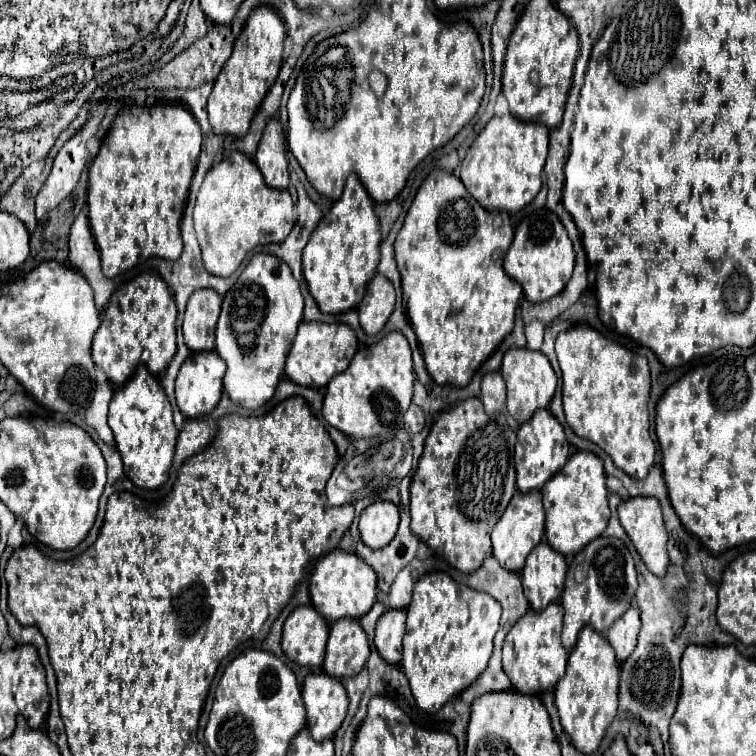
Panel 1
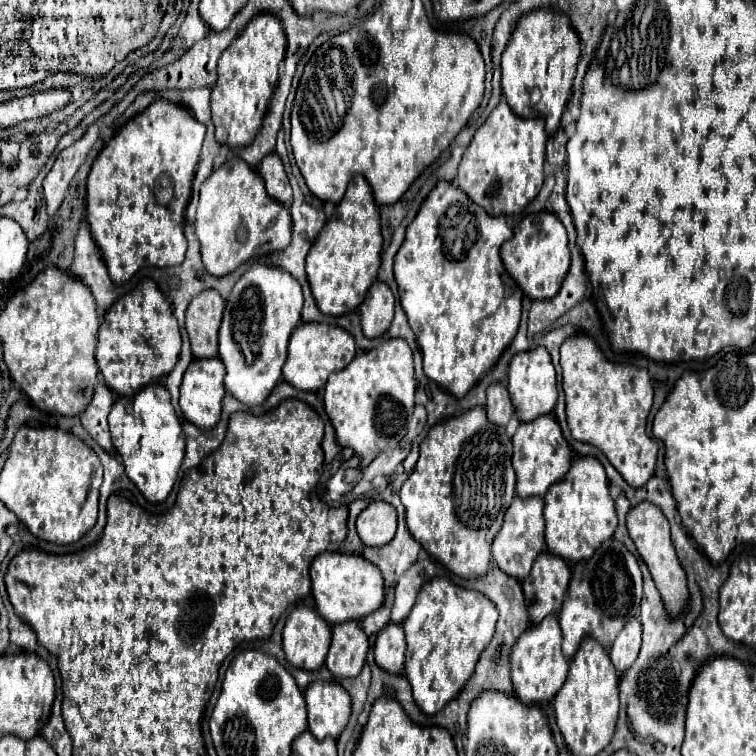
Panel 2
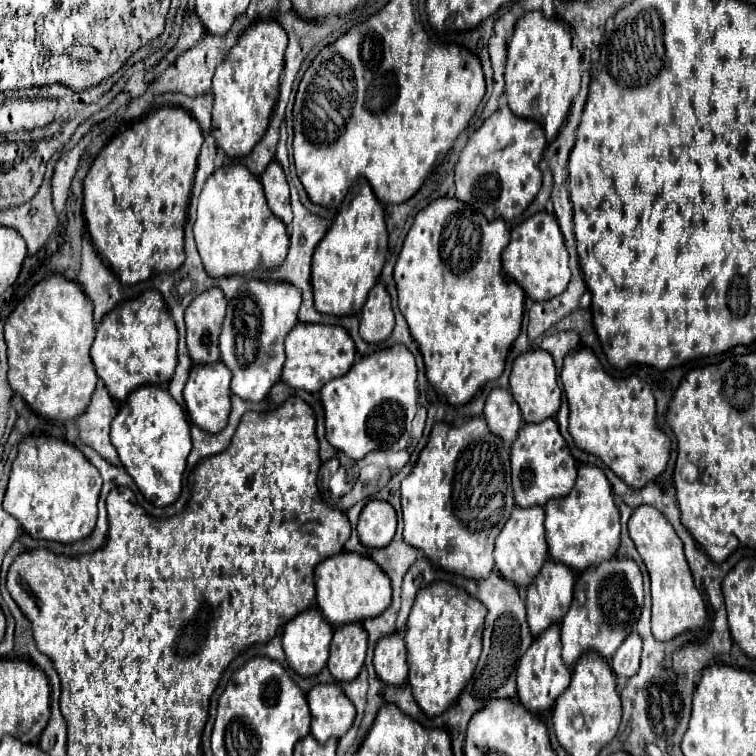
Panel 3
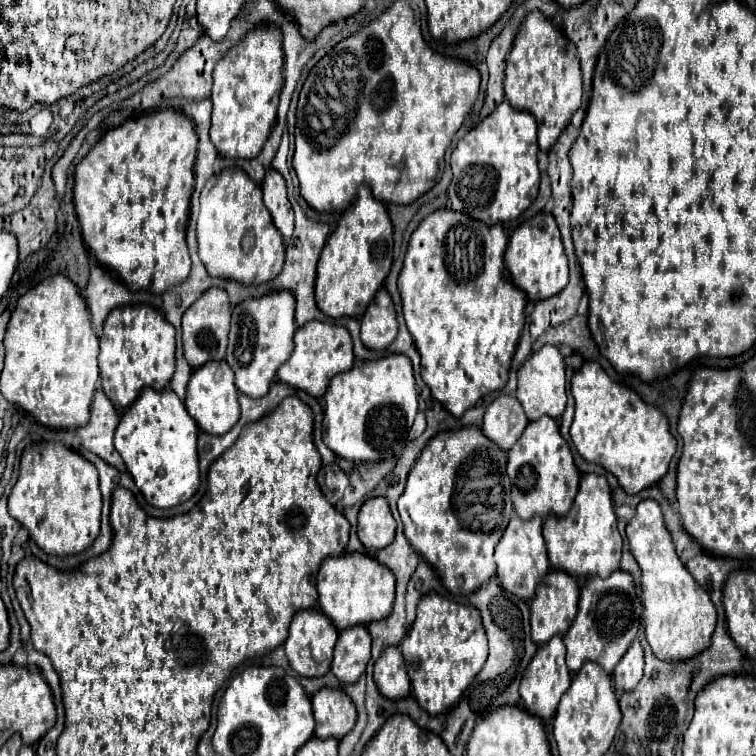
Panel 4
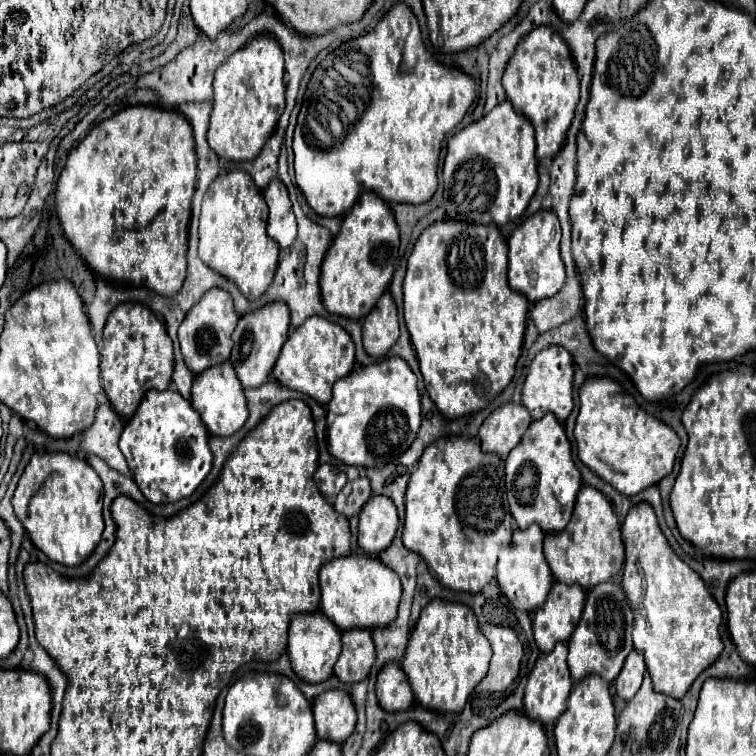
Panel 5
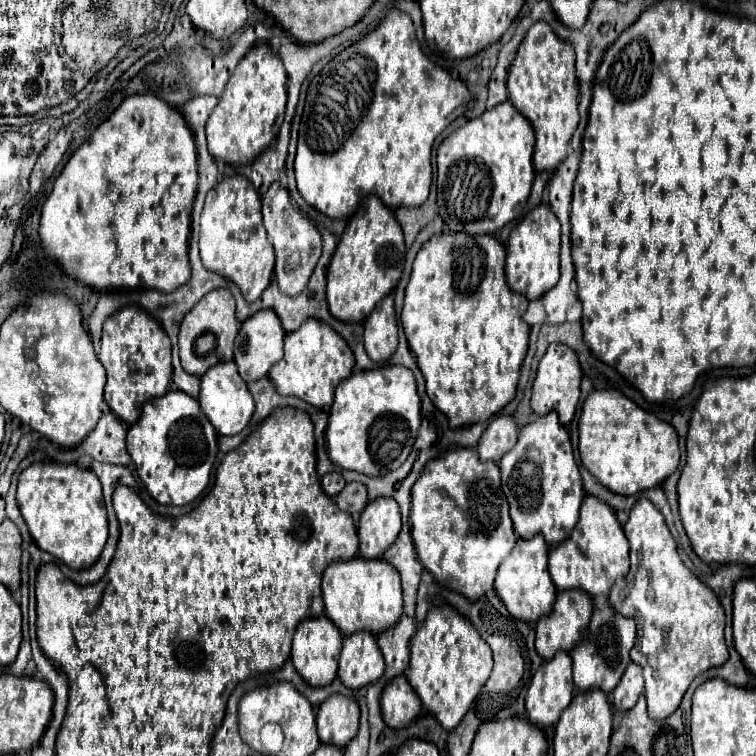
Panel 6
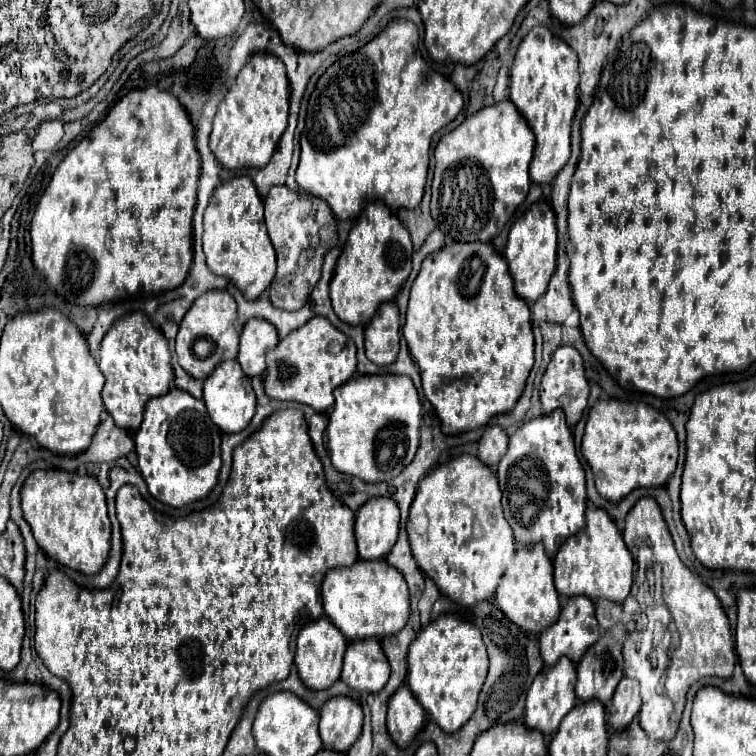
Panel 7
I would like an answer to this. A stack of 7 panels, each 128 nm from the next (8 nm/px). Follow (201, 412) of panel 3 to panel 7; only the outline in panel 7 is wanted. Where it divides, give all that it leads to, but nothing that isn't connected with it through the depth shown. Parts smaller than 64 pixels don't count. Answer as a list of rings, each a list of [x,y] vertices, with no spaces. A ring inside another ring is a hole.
[[[224,360],[214,368],[214,372],[204,380],[204,404],[208,408],[208,414],[212,422],[222,432],[240,432],[244,430],[256,410],[256,394],[250,386],[250,380],[244,376],[240,364],[236,360]]]

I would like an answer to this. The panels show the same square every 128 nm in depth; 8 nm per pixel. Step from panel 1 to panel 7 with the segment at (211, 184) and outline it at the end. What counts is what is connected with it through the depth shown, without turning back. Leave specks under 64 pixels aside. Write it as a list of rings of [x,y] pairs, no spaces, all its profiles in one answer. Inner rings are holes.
[[[248,176],[222,182],[204,212],[204,254],[206,264],[216,276],[232,280],[246,300],[256,300],[266,292],[276,272],[276,254],[268,240],[262,216],[262,198]]]

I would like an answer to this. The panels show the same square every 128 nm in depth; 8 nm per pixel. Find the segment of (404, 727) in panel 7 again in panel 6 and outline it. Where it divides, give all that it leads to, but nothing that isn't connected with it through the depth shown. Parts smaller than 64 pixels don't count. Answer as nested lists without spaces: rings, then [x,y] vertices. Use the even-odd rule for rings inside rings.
[[[396,676],[386,684],[380,696],[380,706],[384,722],[390,728],[402,728],[422,712],[422,704],[406,676]]]

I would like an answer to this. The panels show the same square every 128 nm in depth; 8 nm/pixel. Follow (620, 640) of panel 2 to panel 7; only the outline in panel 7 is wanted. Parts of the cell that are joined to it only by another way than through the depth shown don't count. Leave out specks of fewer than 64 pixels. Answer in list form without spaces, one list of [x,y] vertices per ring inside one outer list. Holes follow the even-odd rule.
[[[624,676],[612,696],[612,710],[608,714],[608,724],[616,730],[624,730],[626,724],[640,712],[640,682]]]

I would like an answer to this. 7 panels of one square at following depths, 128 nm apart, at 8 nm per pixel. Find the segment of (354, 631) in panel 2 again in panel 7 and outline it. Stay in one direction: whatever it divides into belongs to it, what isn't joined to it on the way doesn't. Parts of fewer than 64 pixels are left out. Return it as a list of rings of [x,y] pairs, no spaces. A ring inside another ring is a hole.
[[[378,640],[348,642],[342,680],[360,692],[380,692],[390,676],[390,664]]]

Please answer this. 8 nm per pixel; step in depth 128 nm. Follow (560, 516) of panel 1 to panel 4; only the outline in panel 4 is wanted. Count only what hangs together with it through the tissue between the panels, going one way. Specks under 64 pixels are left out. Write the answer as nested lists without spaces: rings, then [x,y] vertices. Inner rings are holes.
[[[590,472],[580,478],[580,490],[568,516],[564,520],[560,520],[560,516],[546,518],[544,540],[550,564],[554,568],[562,568],[574,578],[610,576],[614,570],[618,570],[622,556],[622,536],[618,532],[618,520],[604,476]]]

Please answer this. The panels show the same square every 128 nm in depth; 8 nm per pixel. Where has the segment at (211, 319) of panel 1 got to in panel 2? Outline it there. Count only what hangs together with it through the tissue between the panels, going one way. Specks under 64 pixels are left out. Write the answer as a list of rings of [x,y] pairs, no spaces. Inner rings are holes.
[[[204,290],[188,304],[186,332],[196,358],[218,356],[218,328],[224,312],[224,300],[216,290]]]

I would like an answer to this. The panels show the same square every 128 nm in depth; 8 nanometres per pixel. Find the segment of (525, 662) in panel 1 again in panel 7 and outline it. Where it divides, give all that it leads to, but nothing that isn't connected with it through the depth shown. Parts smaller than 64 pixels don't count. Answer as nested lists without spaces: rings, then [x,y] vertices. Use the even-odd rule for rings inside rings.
[[[562,656],[556,666],[542,668],[526,694],[526,716],[524,716],[526,726],[540,730],[542,734],[554,734],[556,728],[560,726],[560,720],[576,706],[574,684],[576,684],[576,664],[570,658]]]

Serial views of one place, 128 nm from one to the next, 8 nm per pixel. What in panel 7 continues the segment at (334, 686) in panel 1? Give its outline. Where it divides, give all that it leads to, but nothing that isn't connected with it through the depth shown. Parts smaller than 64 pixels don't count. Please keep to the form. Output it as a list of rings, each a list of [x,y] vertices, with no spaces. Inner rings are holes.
[[[334,696],[320,708],[320,738],[324,748],[348,752],[362,732],[362,708],[348,696]]]

